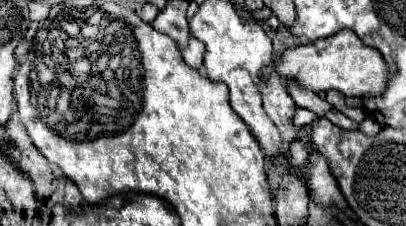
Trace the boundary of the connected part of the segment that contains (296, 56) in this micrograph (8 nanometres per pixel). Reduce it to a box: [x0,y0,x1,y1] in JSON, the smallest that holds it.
[275,30,389,96]

